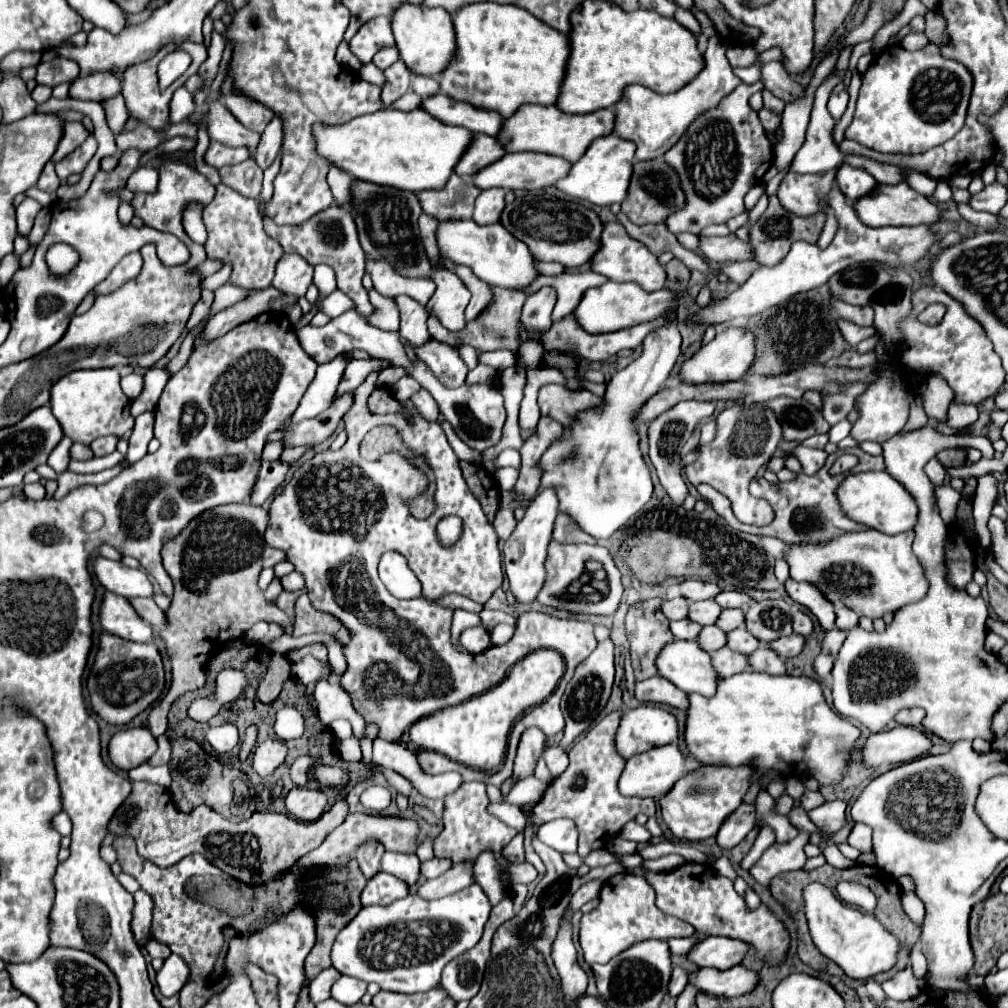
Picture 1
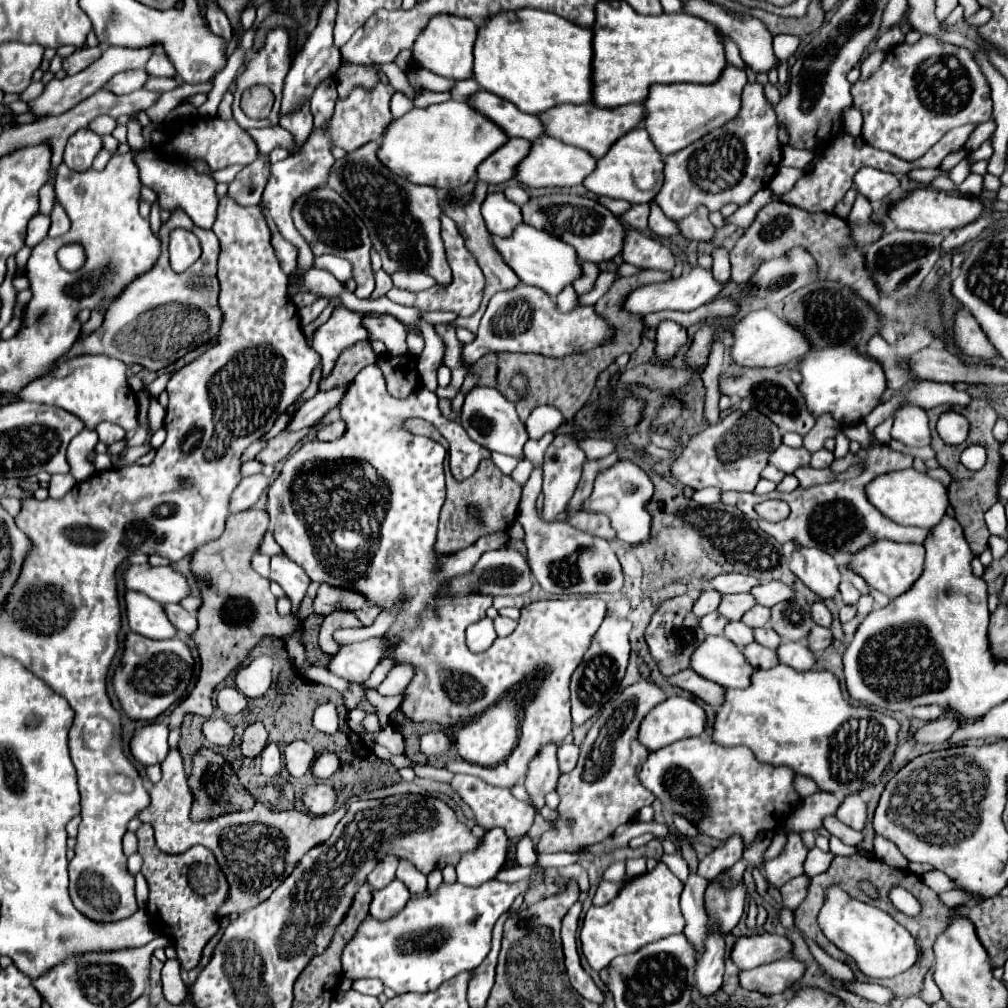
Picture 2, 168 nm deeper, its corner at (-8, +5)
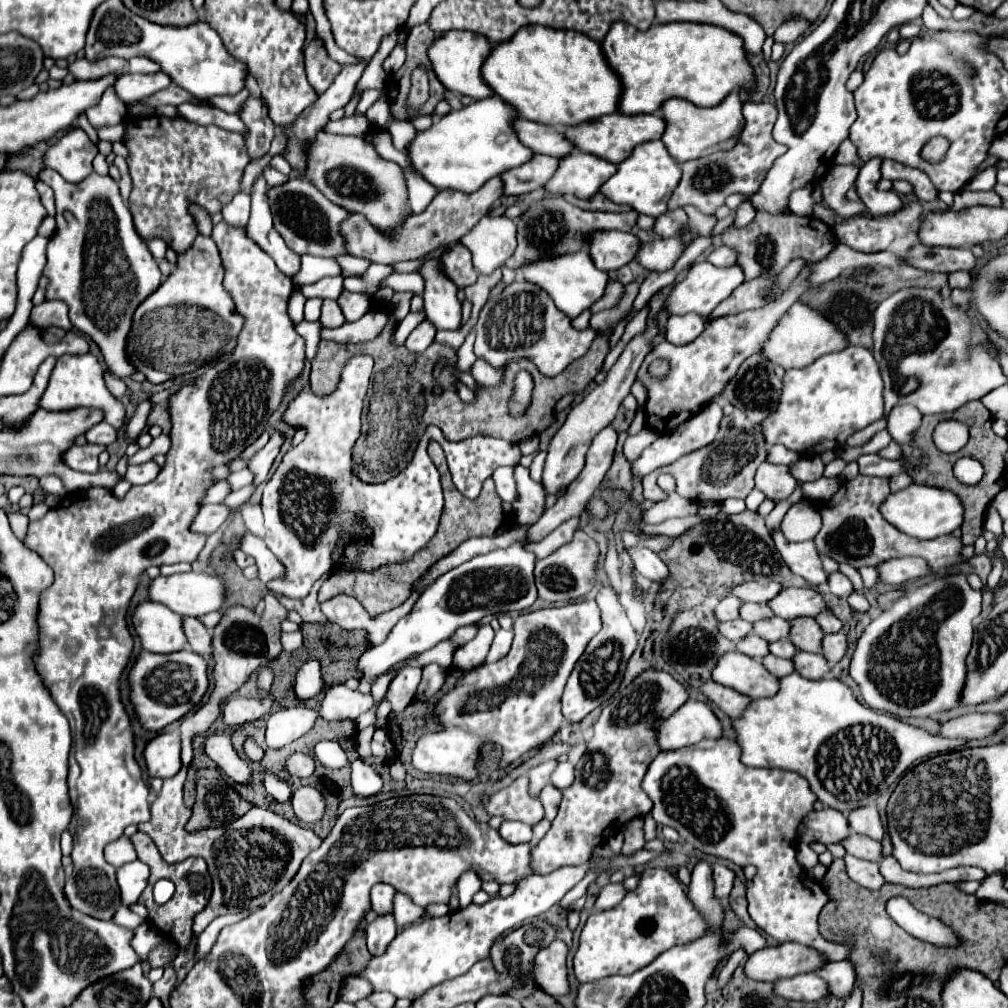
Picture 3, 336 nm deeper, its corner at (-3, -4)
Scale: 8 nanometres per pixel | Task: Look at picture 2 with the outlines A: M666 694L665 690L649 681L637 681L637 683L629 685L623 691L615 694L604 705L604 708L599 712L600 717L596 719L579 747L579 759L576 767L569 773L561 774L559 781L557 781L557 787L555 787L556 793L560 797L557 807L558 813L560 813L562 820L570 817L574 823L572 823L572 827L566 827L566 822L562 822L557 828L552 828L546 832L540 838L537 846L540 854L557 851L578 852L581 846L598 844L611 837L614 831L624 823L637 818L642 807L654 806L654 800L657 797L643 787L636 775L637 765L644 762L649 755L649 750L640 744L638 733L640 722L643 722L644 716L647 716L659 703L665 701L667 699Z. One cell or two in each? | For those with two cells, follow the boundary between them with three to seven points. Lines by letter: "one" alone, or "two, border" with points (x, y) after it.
A: one

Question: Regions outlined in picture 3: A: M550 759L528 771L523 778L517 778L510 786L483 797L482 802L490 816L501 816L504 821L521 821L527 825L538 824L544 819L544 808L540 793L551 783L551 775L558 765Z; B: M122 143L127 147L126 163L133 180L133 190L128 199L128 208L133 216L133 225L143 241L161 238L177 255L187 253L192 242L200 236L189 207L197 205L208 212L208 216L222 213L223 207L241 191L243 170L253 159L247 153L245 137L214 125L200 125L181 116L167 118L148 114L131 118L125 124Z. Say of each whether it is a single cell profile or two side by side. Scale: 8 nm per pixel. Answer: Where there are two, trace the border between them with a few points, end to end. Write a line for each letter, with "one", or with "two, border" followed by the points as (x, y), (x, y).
A: two, border (527, 774), (529, 782), (528, 791), (532, 795), (539, 797)
B: one

